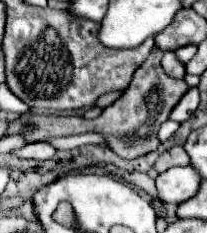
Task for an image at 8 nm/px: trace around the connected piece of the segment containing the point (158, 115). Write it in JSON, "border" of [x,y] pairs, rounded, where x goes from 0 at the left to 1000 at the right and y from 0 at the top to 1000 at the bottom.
{"border":[[[763,197],[734,206],[715,258],[647,309],[647,335],[609,395],[512,472],[464,515],[415,515],[415,506],[232,506],[232,498],[145,498],[145,524],[174,532],[164,558],[116,558],[116,584],[135,609],[193,609],[251,584],[338,584],[338,575],[406,575],[406,567],[473,567],[512,592],[512,618],[531,627],[541,652],[560,652],[599,687],[647,687],[676,678],[734,644],[763,635],[763,549],[783,524],[812,515],[841,446],[908,395],[908,361],[889,343],[850,343],[812,326],[783,283],[783,215]]]}

